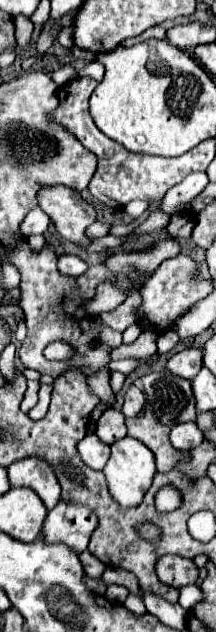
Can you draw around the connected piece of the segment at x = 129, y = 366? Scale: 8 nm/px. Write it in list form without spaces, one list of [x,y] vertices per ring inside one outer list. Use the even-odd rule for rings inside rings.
[[[117,360],[117,362],[111,362],[111,370],[119,370],[123,374],[131,374],[135,372],[139,366],[143,366],[143,360]]]

